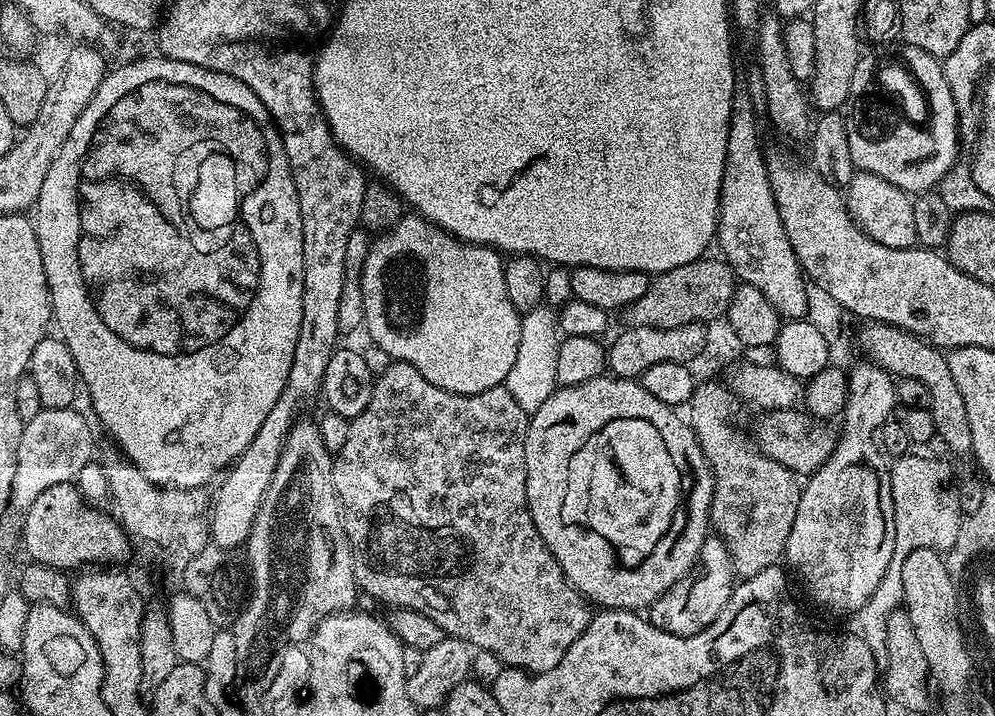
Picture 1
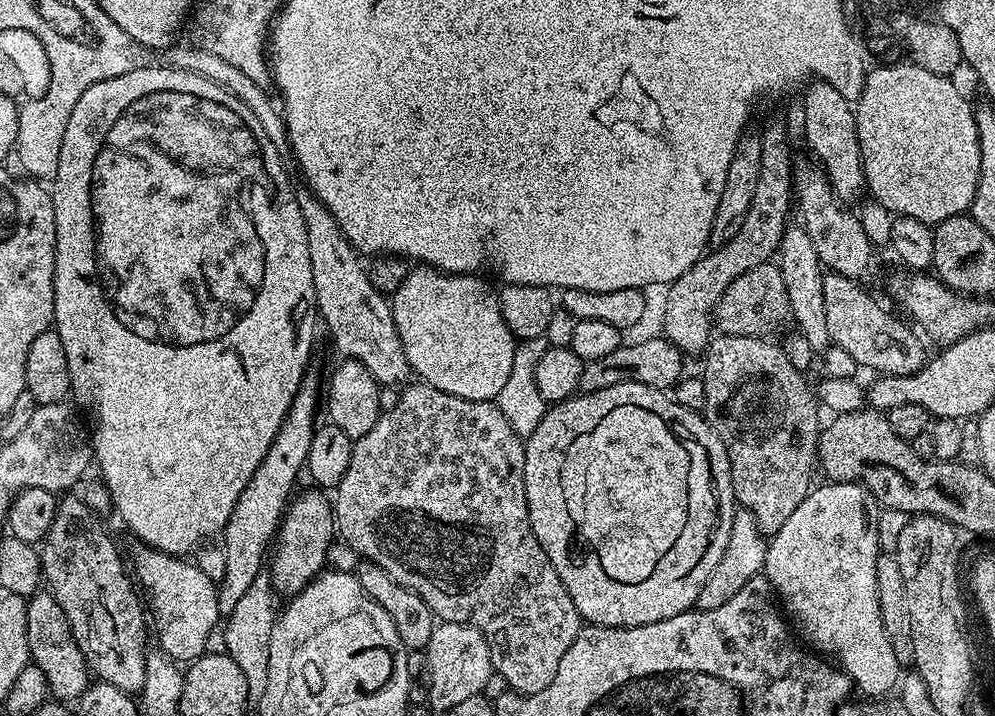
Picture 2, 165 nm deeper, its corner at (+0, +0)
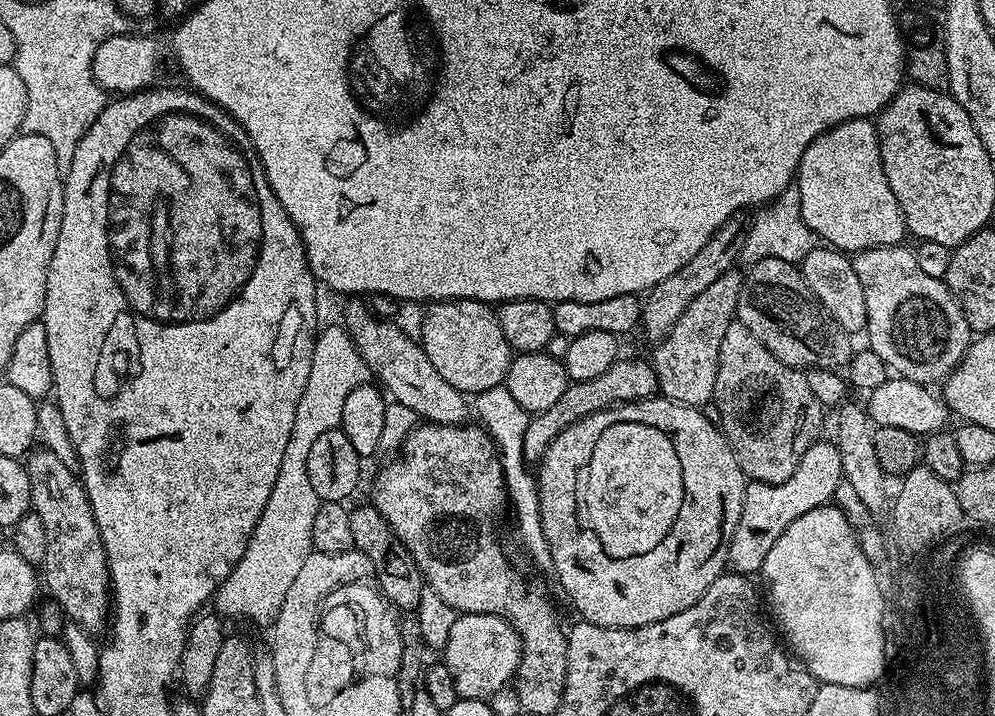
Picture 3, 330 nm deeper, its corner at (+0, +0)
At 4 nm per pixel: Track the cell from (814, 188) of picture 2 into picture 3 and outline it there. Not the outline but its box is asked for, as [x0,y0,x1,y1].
[851,244,974,386]

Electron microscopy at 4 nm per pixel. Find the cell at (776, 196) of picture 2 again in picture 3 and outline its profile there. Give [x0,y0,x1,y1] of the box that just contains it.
[652,268,744,409]

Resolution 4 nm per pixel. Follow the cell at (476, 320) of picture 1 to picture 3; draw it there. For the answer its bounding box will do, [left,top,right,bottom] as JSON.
[418,300,514,394]

